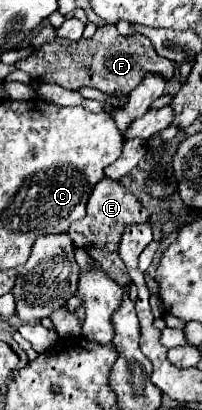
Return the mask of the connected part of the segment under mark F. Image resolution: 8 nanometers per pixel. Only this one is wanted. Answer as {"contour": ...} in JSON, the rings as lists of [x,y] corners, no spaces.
{"contour":[[[102,25],[92,39],[54,39],[52,43],[32,51],[26,59],[16,61],[16,69],[26,71],[36,83],[56,83],[72,91],[94,87],[108,95],[114,91],[132,91],[146,73],[162,73],[166,79],[174,75],[174,65],[154,51],[154,45],[146,35],[120,35],[116,25]]]}

